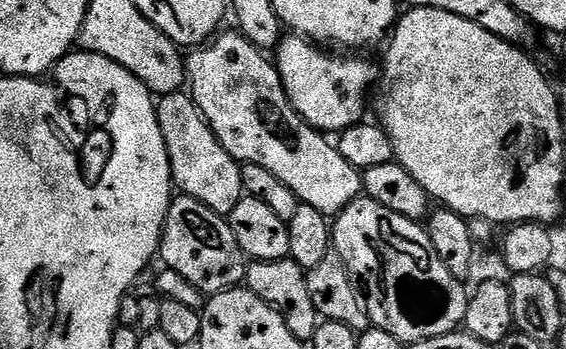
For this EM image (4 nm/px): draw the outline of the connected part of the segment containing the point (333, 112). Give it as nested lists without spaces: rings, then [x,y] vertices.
[[[286,35],[276,49],[276,68],[292,107],[306,124],[323,134],[341,135],[363,120],[366,113],[366,92],[379,80],[380,69],[365,61],[362,55],[329,57],[325,48],[305,37]]]

